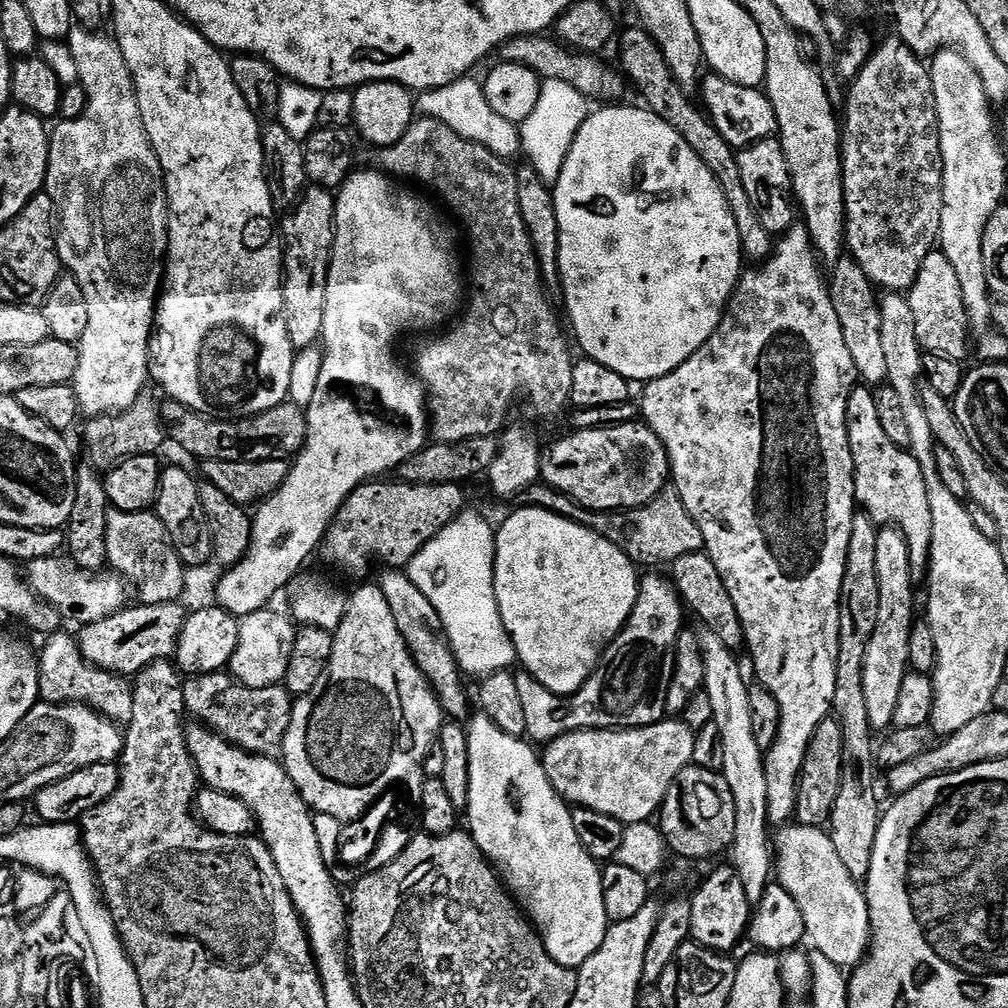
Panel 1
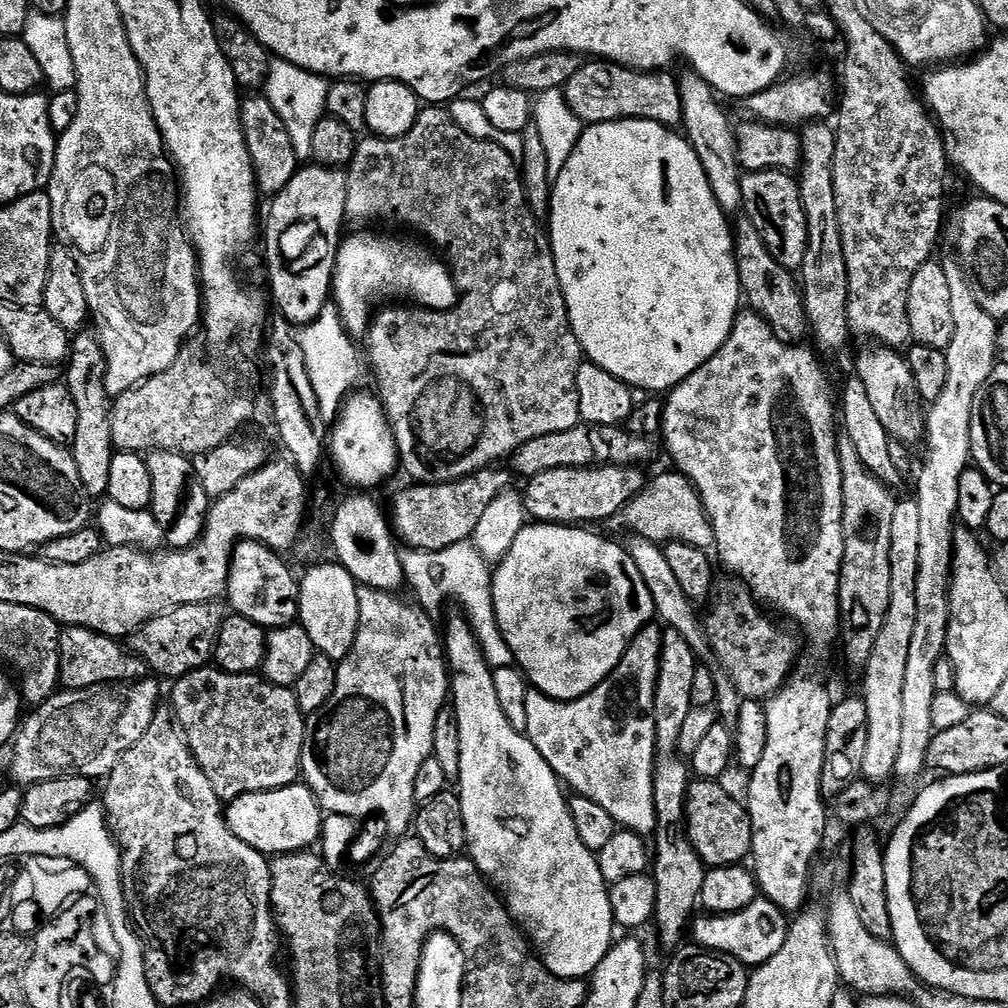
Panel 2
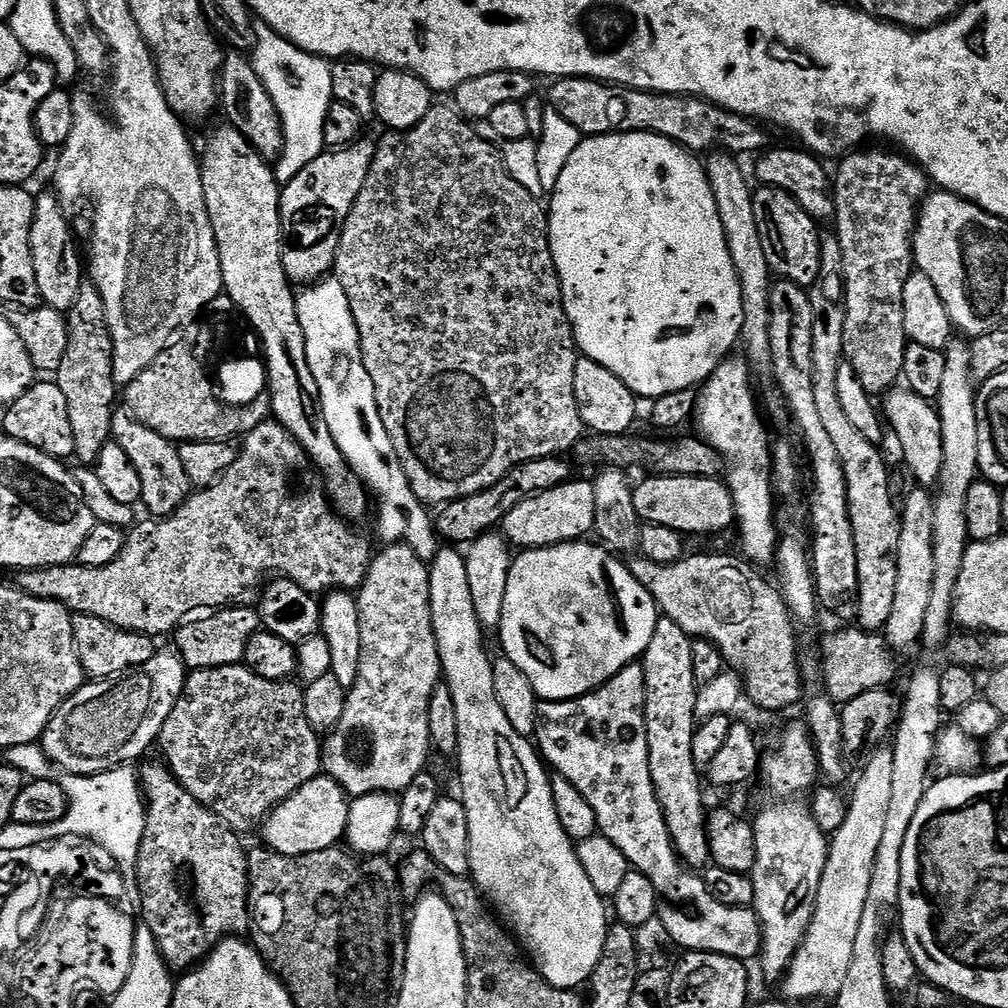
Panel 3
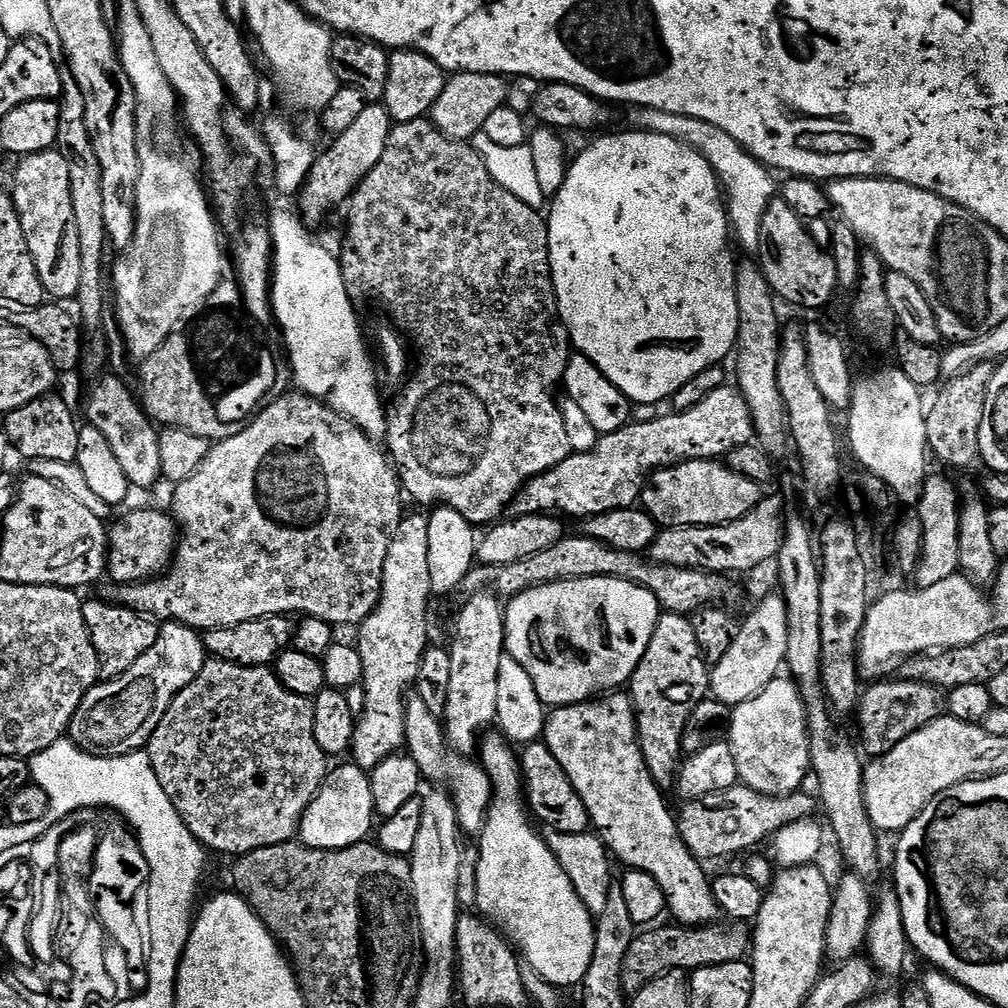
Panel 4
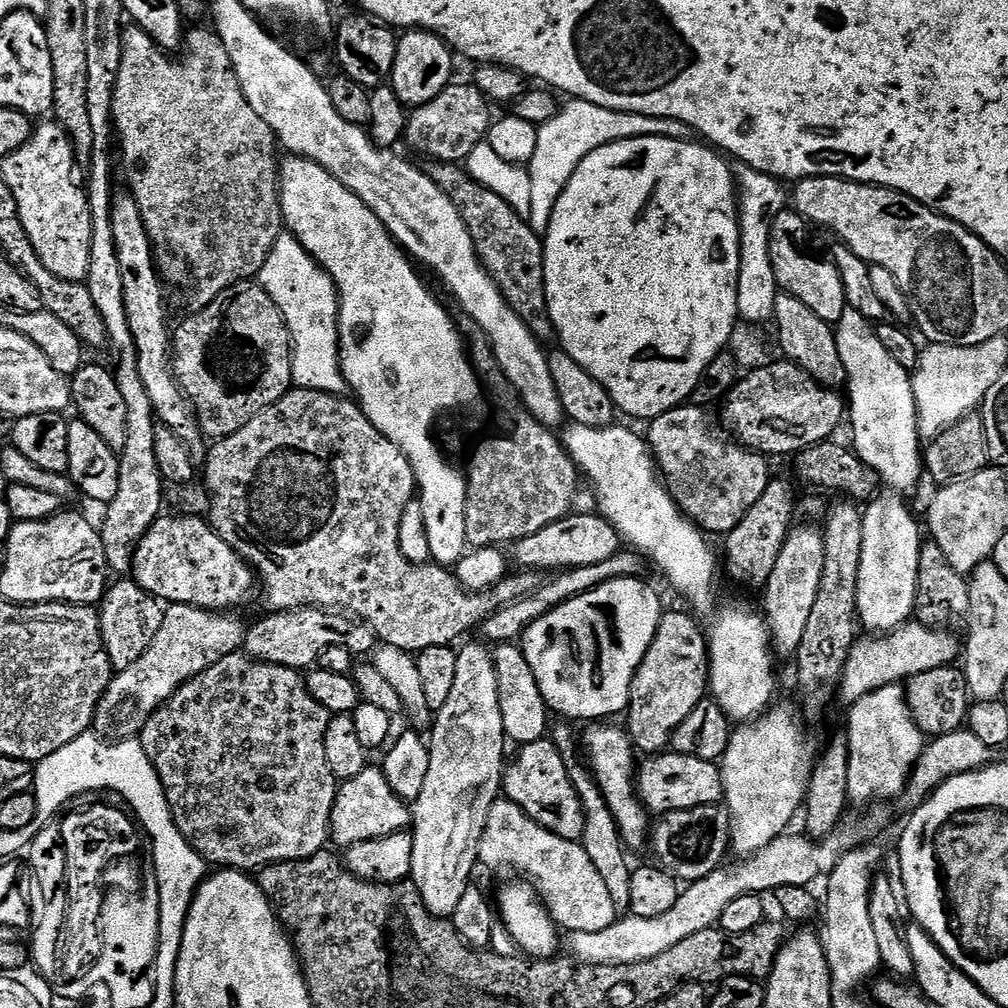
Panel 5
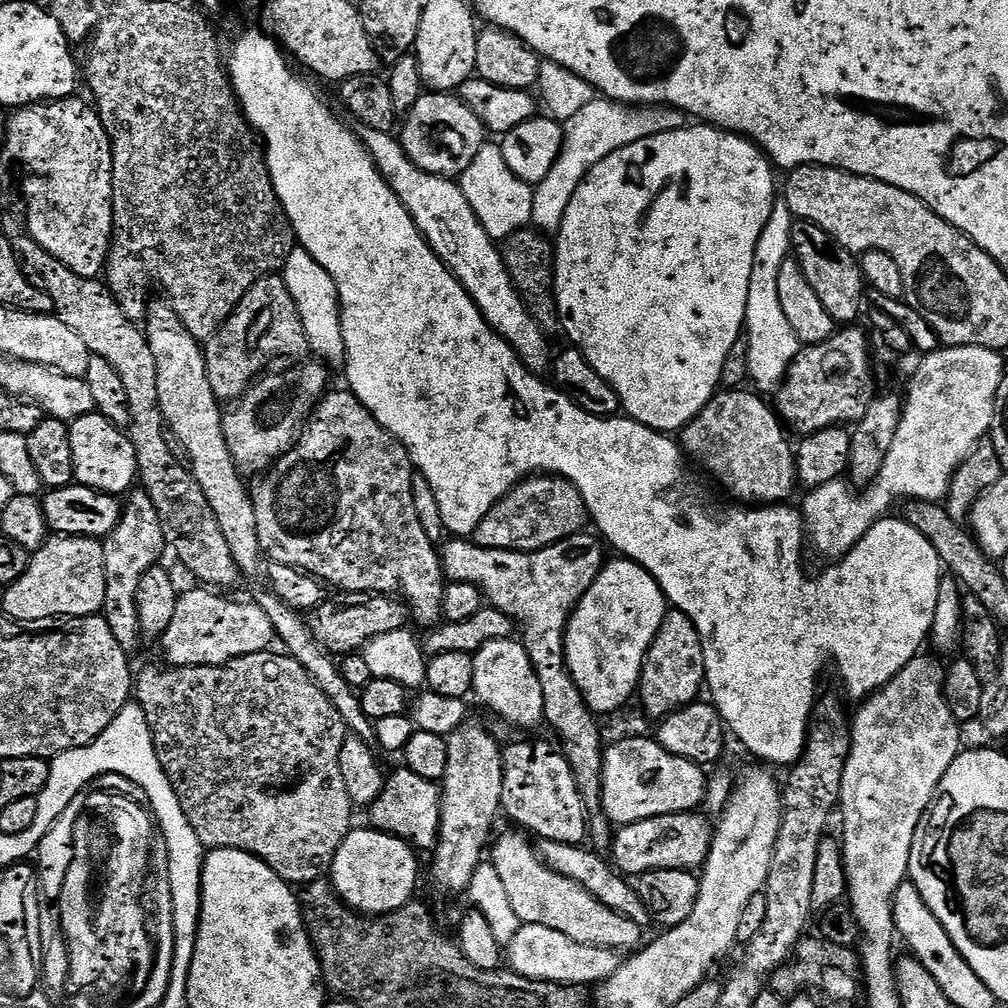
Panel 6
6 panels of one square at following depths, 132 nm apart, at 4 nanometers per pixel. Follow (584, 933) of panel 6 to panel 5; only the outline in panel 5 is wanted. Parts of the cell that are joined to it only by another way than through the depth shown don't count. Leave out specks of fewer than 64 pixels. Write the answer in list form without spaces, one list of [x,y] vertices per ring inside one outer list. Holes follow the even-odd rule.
[[[498,798],[490,806],[480,839],[479,863],[488,868],[513,868],[516,871],[513,873],[526,878],[527,883],[539,892],[553,920],[561,929],[568,928],[569,933],[606,930],[606,926],[610,926],[618,918],[614,898],[610,898],[610,890],[606,890],[606,882],[602,882],[594,862],[590,862],[590,854],[586,854],[583,843],[567,840],[546,830],[529,818],[513,800]]]

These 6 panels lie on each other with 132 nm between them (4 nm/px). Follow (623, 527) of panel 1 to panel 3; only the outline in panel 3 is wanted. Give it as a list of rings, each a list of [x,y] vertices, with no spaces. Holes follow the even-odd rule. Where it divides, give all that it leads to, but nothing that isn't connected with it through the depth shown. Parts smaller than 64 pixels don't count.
[[[649,475],[633,487],[634,510],[638,510],[645,525],[657,524],[679,532],[685,537],[708,536],[720,532],[736,518],[736,503],[727,483],[720,478],[690,478],[689,476]]]

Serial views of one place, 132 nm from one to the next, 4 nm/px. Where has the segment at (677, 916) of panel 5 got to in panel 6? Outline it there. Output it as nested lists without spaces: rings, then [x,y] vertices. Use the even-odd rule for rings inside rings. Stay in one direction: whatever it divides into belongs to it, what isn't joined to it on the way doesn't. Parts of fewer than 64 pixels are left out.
[[[520,924],[512,940],[506,945],[506,964],[511,971],[517,972],[519,976],[541,980],[547,984],[595,986],[608,980],[619,970],[621,963],[622,956],[619,951],[579,944],[566,938],[564,934],[558,934],[556,930],[537,924]]]

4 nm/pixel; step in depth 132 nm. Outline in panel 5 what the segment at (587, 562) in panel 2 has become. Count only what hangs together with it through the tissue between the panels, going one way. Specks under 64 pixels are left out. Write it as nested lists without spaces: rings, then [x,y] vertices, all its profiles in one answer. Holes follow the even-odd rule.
[[[629,578],[599,584],[593,592],[570,598],[528,625],[522,637],[524,657],[530,662],[530,670],[534,670],[544,703],[553,713],[561,712],[564,715],[561,717],[572,722],[600,722],[605,718],[616,718],[612,716],[619,712],[621,715],[627,709],[632,679],[652,644],[662,615],[655,590],[647,588],[644,582],[640,578]]]

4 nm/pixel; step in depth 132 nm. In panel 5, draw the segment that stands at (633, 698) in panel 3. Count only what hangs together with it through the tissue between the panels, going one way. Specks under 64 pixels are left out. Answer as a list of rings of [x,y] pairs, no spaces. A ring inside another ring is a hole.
[[[592,722],[582,732],[582,748],[587,763],[592,769],[592,779],[596,781],[606,806],[614,814],[614,822],[620,831],[625,849],[640,848],[650,840],[650,812],[637,795],[638,756],[632,747],[632,739],[623,727],[615,728],[612,722]]]

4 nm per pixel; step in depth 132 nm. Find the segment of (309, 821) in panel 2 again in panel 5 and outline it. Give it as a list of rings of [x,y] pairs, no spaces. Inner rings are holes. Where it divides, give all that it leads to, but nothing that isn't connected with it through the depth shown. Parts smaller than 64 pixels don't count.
[[[369,765],[360,774],[343,781],[336,791],[335,804],[331,810],[329,835],[333,845],[347,848],[358,841],[373,840],[401,832],[411,825],[411,807],[402,801],[386,782],[381,767]]]

